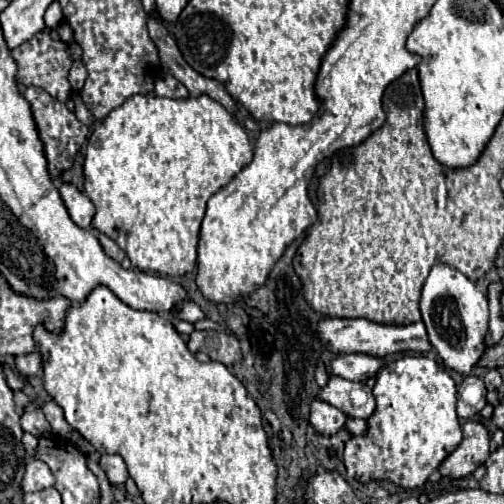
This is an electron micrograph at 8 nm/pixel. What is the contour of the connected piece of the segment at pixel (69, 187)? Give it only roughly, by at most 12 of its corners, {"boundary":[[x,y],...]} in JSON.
{"boundary":[[62,183],[72,221],[90,229],[96,213],[92,201],[72,183]]}

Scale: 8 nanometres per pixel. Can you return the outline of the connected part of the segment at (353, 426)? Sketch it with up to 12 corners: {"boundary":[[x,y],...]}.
{"boundary":[[348,417],[346,429],[352,435],[366,433],[366,421]]}

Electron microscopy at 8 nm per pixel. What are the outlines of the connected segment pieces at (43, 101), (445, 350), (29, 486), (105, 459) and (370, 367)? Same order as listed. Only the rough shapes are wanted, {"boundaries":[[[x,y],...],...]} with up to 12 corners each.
{"boundaries":[[[28,87],[50,175],[72,167],[88,127],[40,87]],[[438,263],[420,297],[444,367],[468,375],[488,351],[488,301]],[[30,459],[22,481],[24,493],[54,485],[44,461]],[[102,455],[100,467],[110,483],[122,485],[128,471],[120,455]],[[366,353],[338,355],[332,373],[350,381],[366,381],[384,365]]]}

